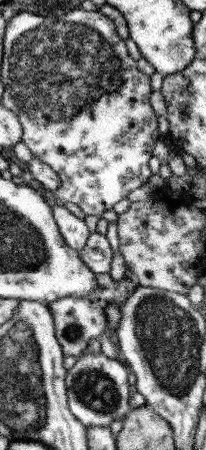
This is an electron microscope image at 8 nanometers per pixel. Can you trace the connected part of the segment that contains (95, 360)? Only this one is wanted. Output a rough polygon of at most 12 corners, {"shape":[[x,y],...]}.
{"shape":[[82,354],[68,370],[71,412],[89,428],[122,422],[132,374]]}

